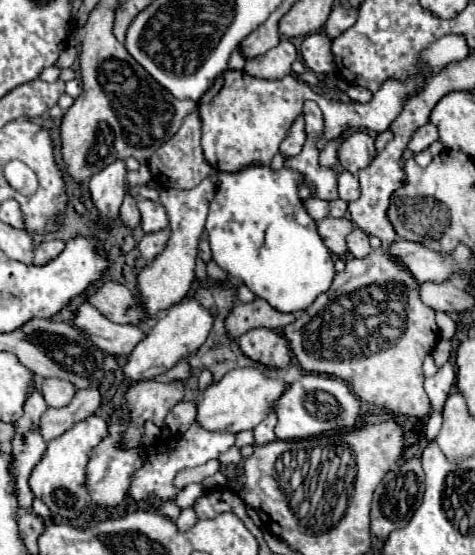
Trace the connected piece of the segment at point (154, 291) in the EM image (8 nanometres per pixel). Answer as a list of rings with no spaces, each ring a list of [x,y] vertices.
[[[203,179],[197,187],[189,191],[177,191],[177,189],[161,191],[161,205],[165,207],[169,215],[171,237],[167,241],[167,247],[151,263],[147,263],[137,275],[139,299],[143,299],[143,307],[147,307],[151,315],[157,315],[159,311],[175,303],[181,303],[187,291],[191,289],[191,283],[195,281],[197,243],[203,233],[203,227],[207,221],[207,207],[211,205],[213,197],[215,197],[215,185],[211,183],[211,179]]]

